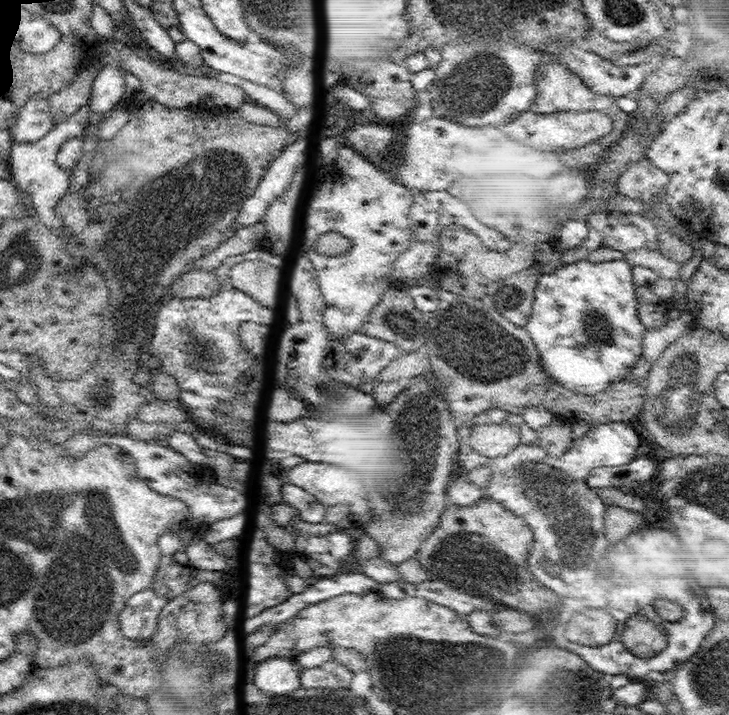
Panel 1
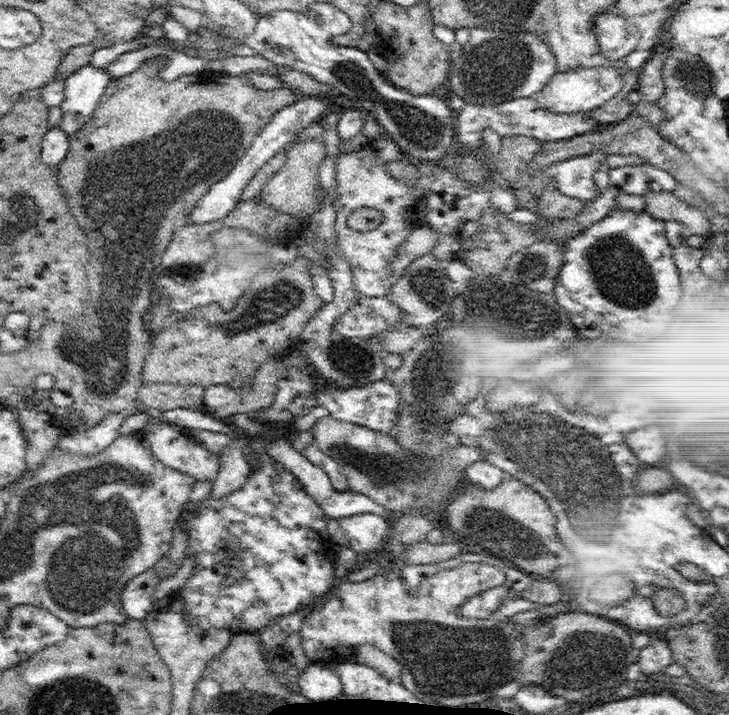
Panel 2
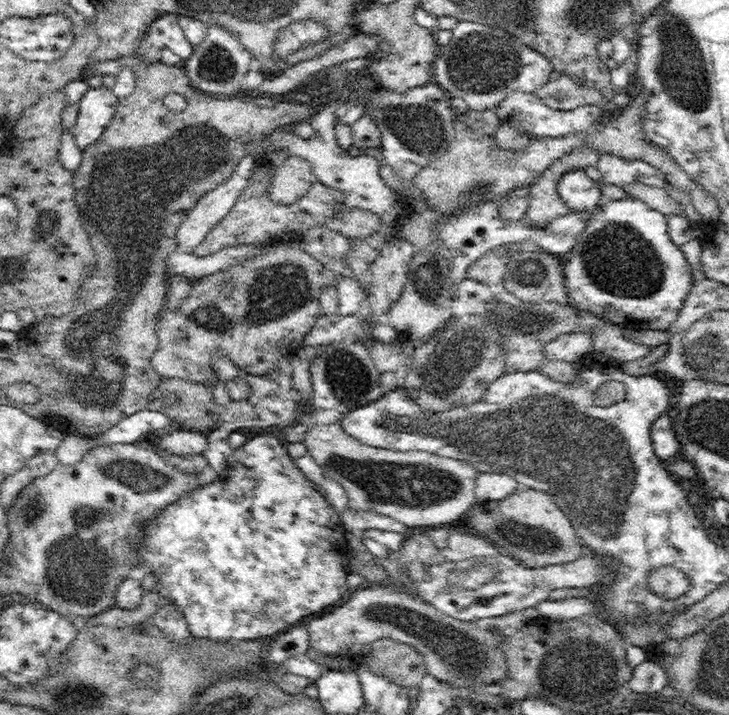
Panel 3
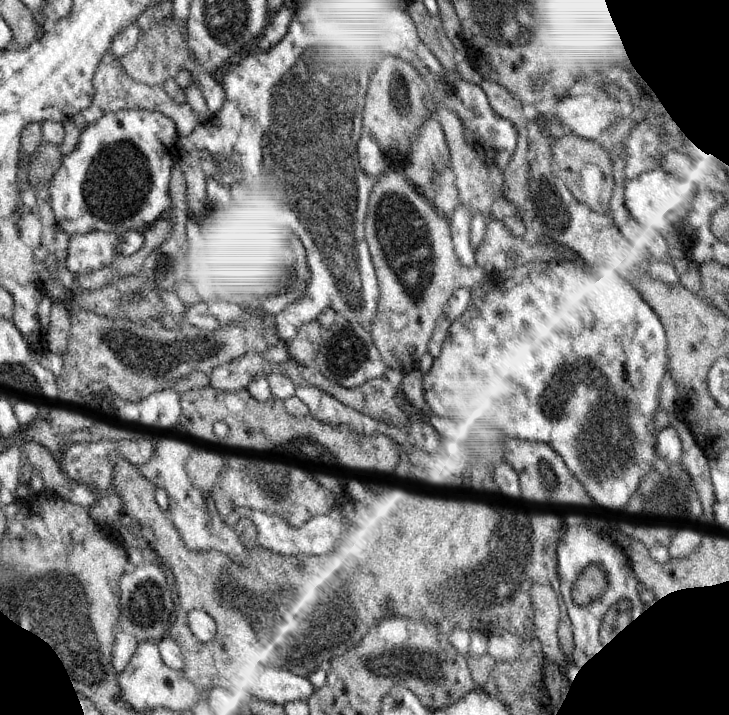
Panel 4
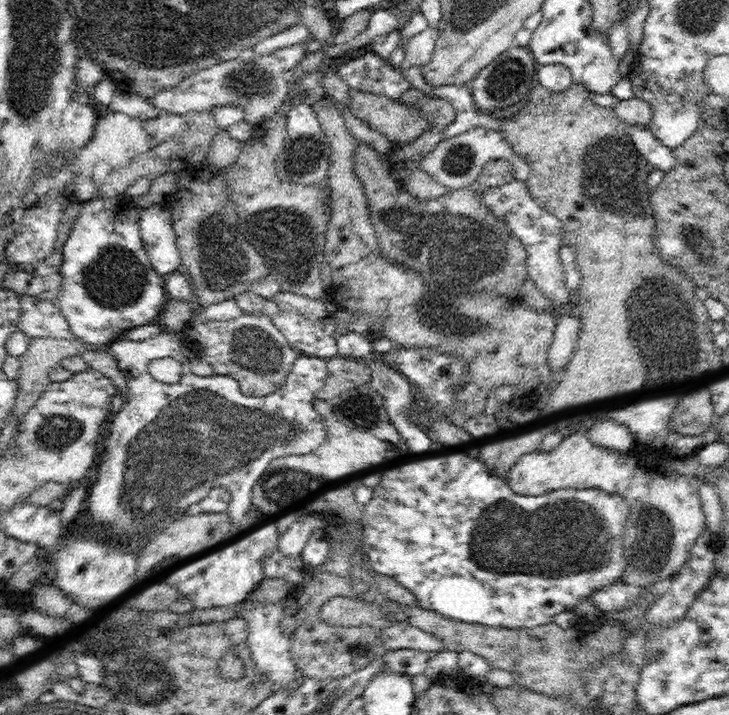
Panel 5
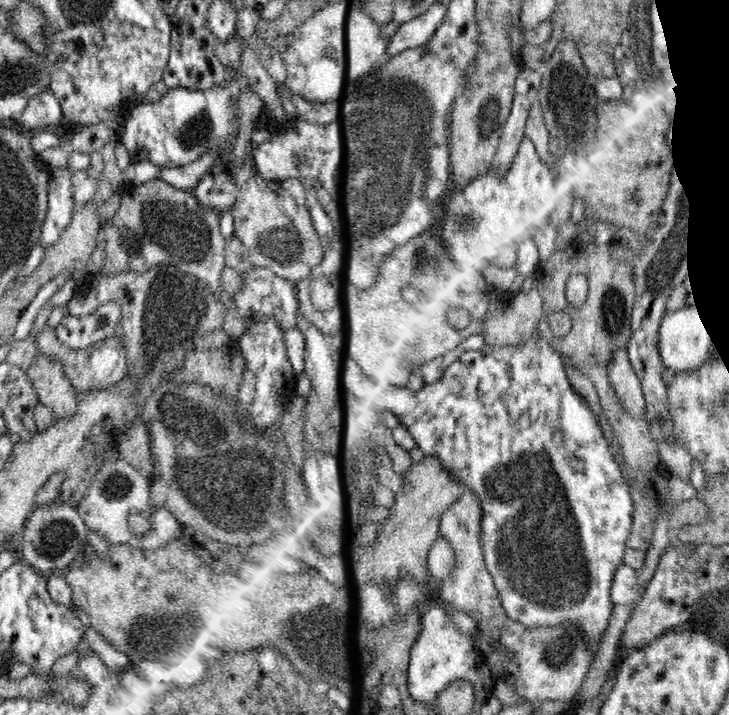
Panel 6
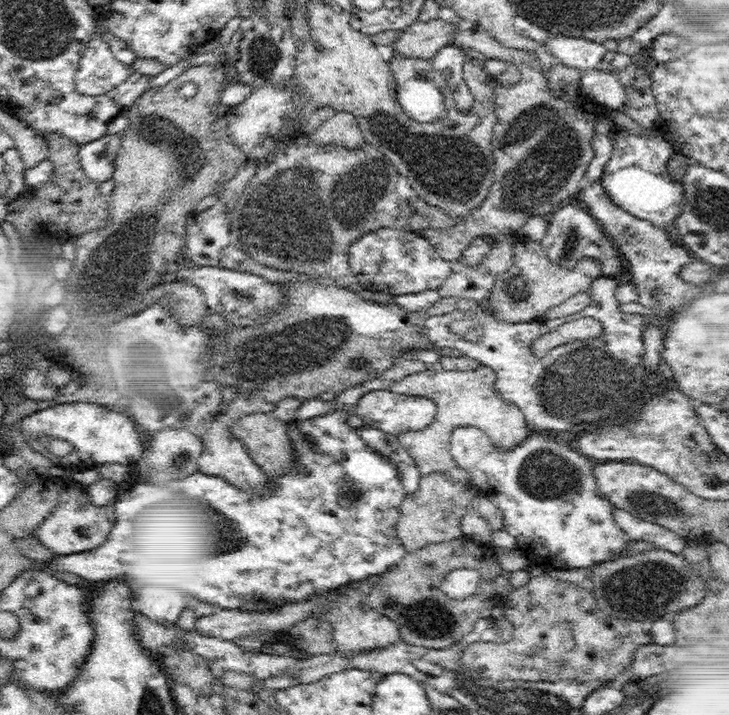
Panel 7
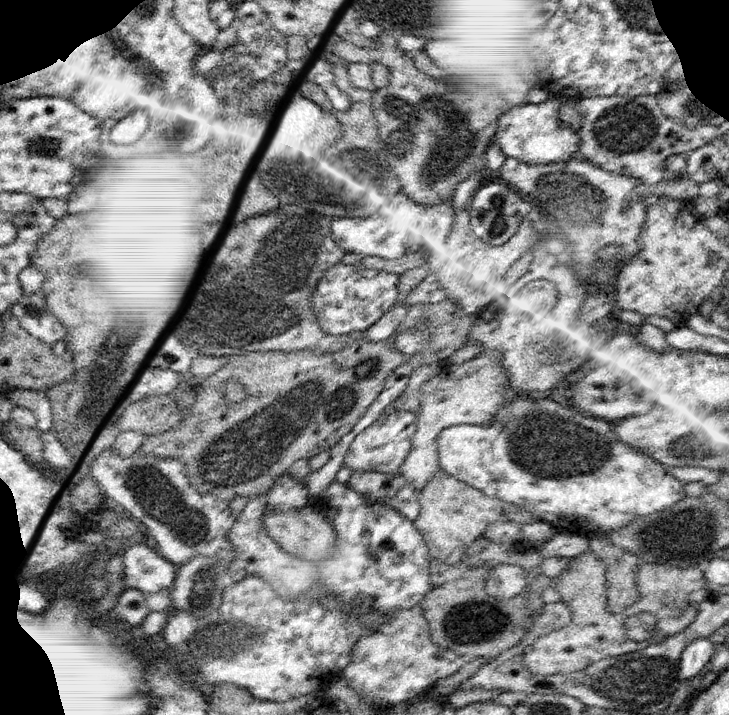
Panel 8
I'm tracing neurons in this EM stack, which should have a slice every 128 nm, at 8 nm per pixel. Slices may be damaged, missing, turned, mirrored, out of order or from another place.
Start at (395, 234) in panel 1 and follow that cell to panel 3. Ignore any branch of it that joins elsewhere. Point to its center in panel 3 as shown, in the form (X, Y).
(357, 177)

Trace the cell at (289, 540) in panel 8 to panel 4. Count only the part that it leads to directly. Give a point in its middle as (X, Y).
(473, 545)

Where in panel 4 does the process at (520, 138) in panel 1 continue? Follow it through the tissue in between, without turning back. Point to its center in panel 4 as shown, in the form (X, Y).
(3, 300)

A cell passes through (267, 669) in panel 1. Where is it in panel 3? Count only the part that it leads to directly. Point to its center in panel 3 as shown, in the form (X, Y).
(339, 689)

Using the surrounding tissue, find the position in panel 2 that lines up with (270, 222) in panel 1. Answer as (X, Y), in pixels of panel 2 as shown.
(257, 189)

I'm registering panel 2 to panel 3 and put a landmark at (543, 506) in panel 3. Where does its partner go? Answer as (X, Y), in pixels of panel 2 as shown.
(540, 507)

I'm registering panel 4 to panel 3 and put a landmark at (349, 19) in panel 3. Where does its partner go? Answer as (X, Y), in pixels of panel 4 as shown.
(39, 507)

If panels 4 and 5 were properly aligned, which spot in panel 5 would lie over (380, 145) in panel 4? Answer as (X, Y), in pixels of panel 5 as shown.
(222, 508)

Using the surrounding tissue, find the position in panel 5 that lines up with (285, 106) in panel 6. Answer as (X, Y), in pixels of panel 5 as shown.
(112, 364)

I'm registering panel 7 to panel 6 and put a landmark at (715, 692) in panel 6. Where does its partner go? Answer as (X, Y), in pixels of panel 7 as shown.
(50, 666)

